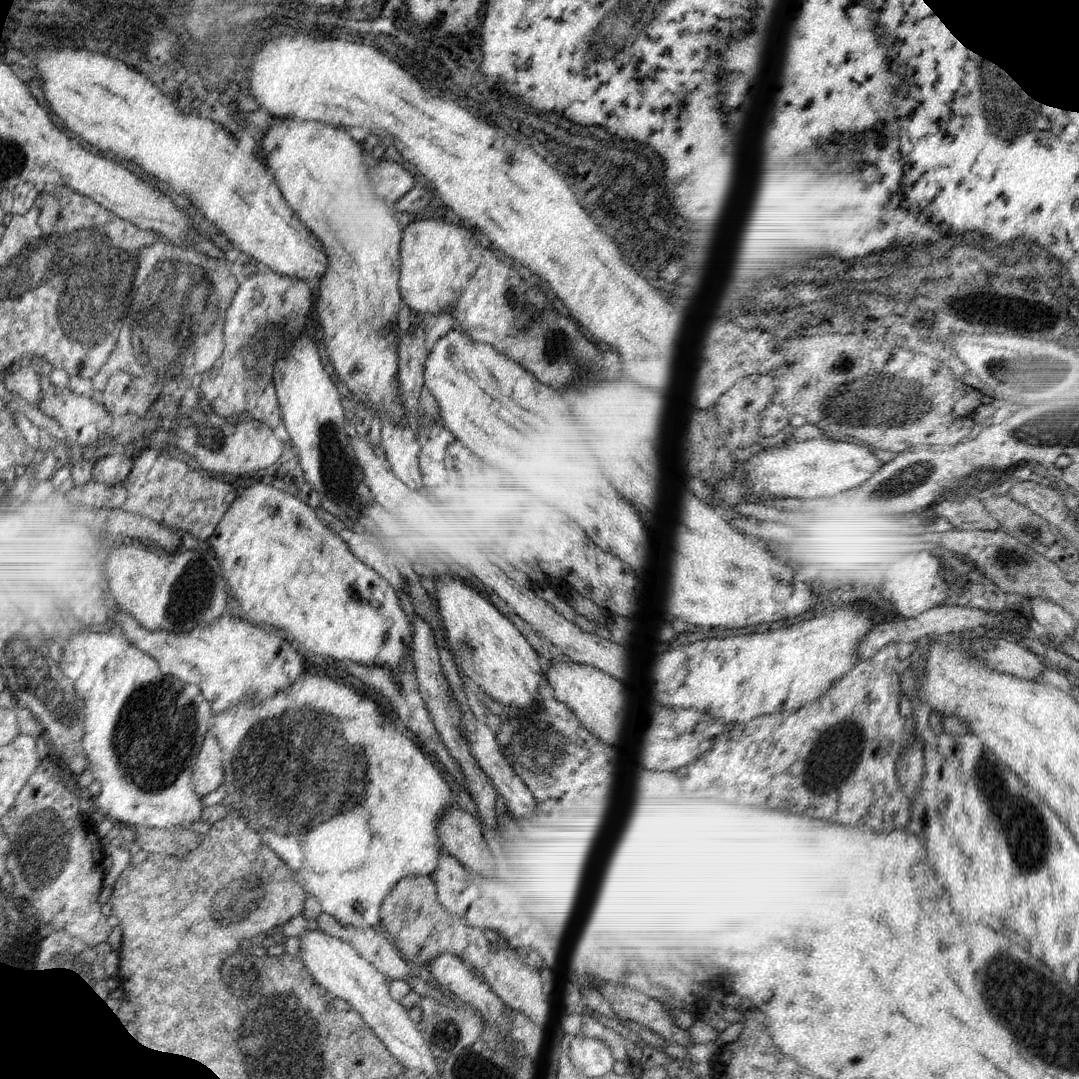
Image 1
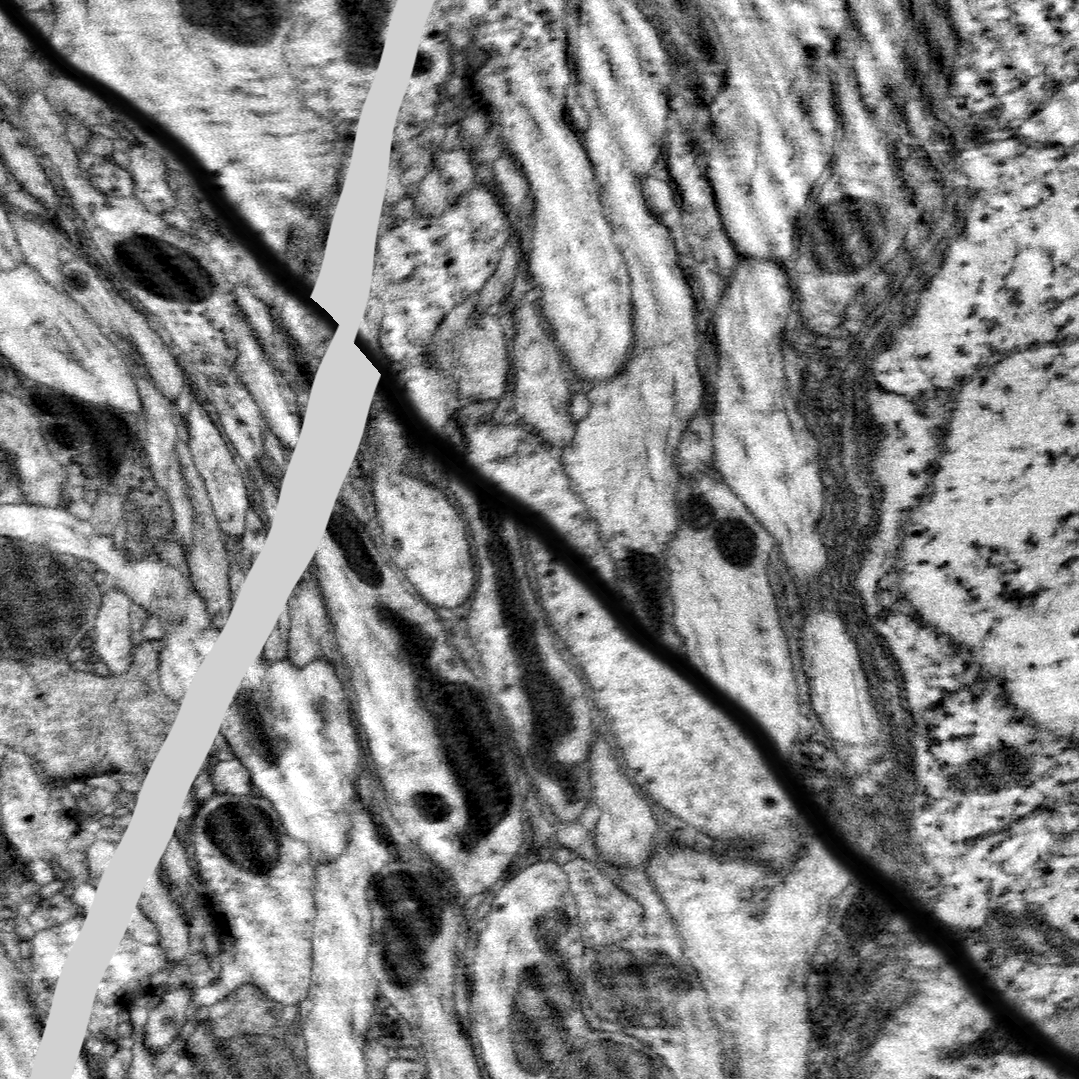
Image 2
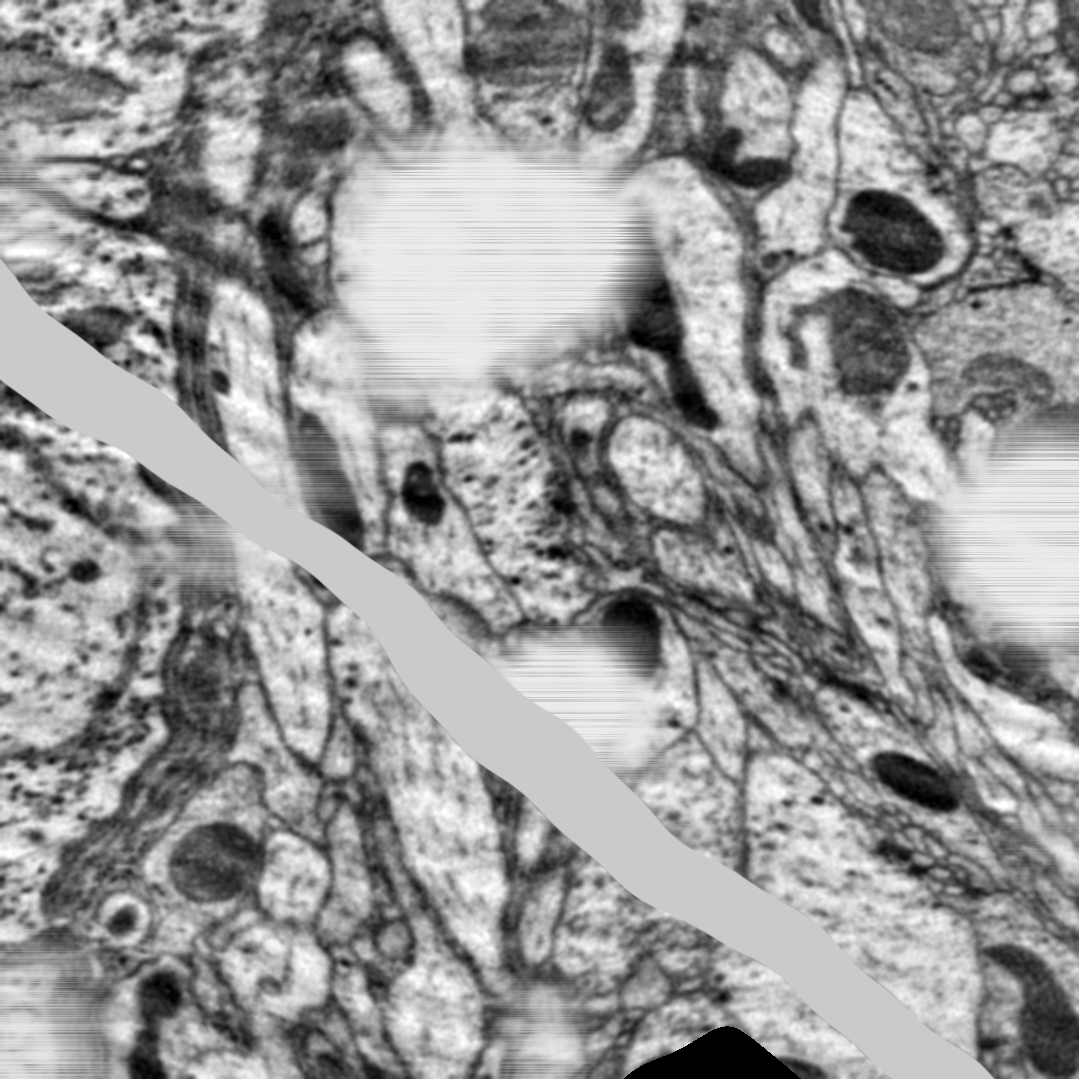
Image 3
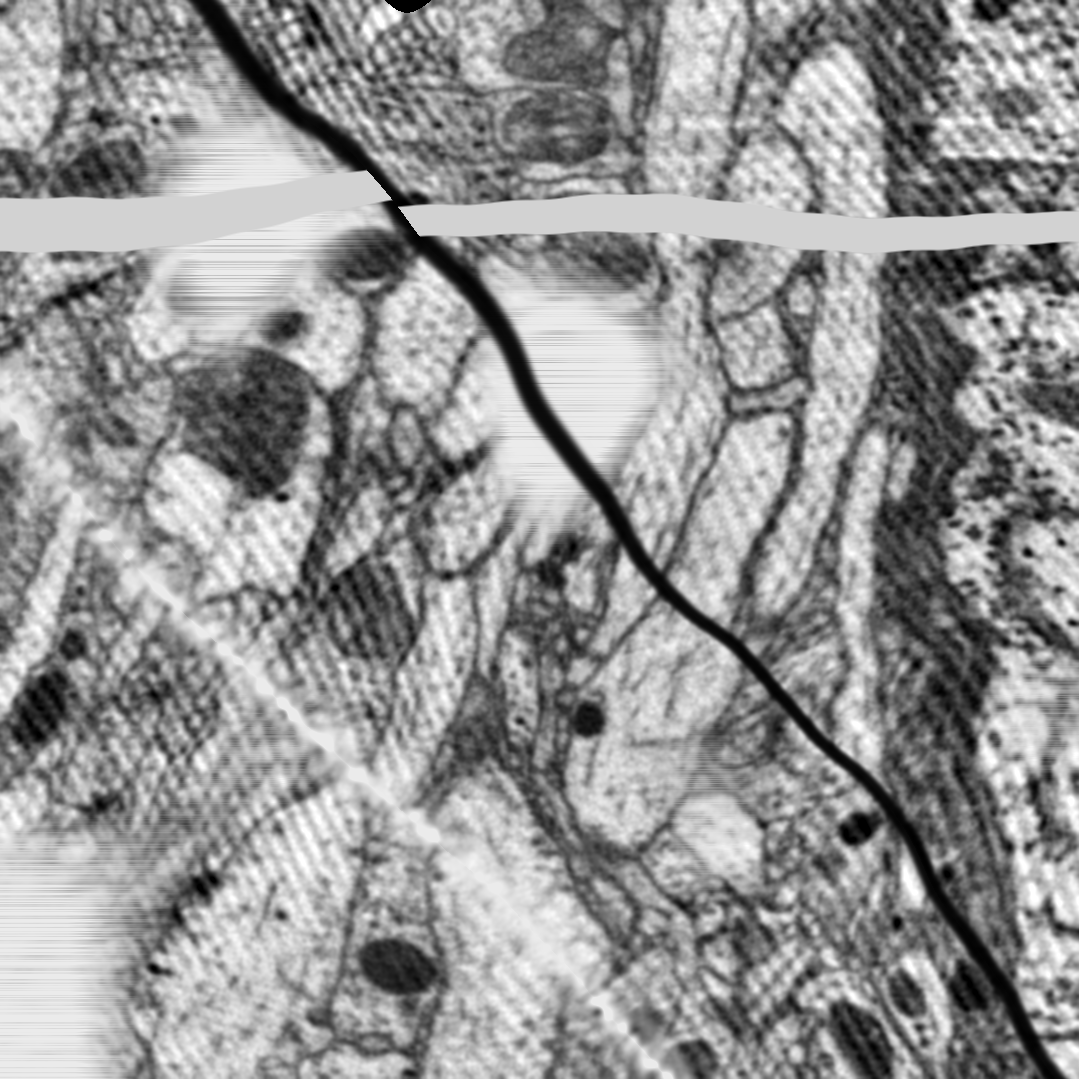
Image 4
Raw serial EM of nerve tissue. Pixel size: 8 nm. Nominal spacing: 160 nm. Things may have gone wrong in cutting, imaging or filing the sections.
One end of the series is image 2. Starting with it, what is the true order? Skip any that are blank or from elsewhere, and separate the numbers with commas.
2, 3, 1, 4

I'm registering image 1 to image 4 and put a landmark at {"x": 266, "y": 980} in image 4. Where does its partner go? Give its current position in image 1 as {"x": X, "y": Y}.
{"x": 841, "y": 920}

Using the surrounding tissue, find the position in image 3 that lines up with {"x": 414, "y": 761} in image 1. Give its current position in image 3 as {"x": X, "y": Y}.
{"x": 790, "y": 436}

